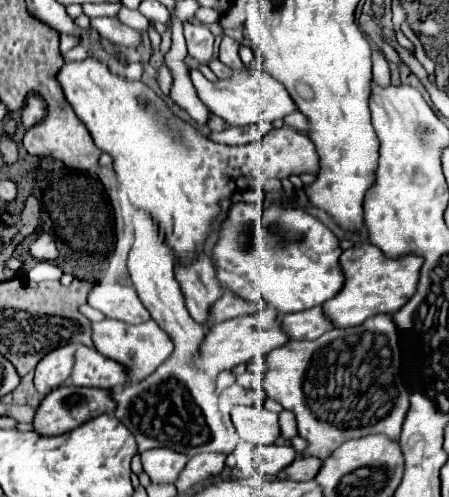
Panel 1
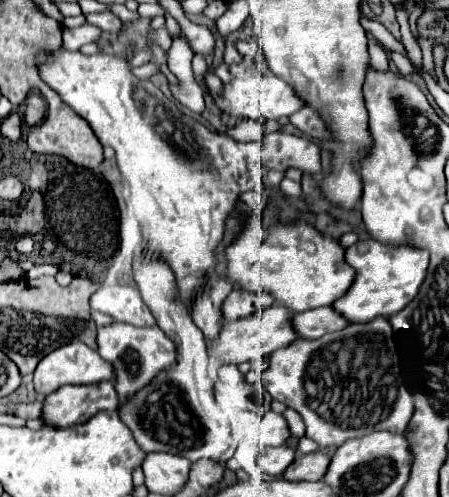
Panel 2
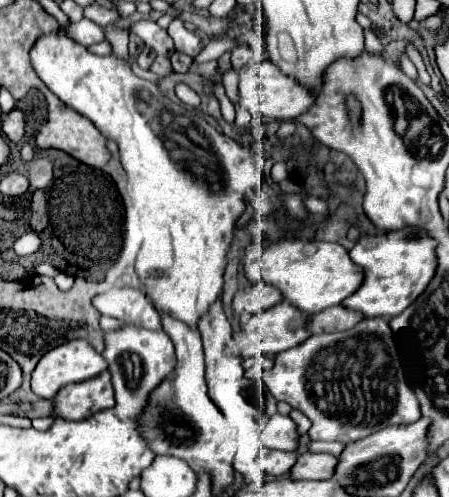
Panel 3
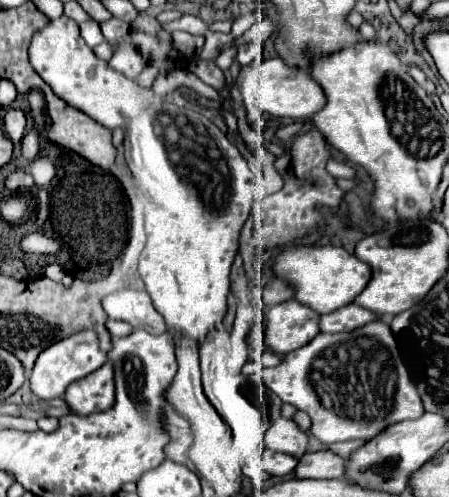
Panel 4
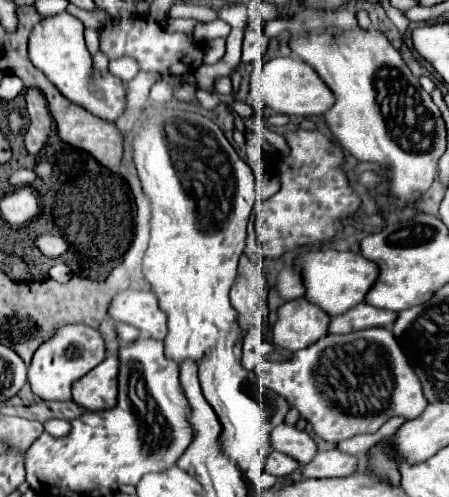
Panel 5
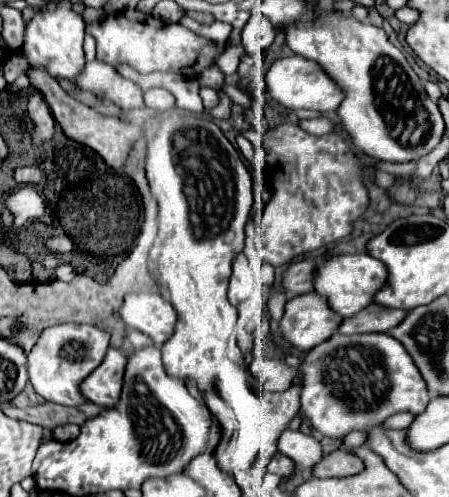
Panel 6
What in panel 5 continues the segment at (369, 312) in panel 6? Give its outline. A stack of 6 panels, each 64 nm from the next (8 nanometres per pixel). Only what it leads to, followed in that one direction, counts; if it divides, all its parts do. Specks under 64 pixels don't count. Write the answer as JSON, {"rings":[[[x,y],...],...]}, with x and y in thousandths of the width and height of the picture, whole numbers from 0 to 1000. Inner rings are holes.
{"rings":[[[797,612],[757,636],[739,636],[731,652],[735,672],[775,672],[829,656],[869,656],[882,644],[882,628],[842,624],[820,612]]]}

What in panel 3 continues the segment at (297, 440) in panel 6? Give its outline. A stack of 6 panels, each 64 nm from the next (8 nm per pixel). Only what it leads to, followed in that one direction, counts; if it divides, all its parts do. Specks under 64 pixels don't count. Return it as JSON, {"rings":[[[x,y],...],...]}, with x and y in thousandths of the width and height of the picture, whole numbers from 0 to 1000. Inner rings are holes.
{"rings":[[[621,831],[601,839],[592,853],[575,853],[584,897],[601,905],[659,905],[659,853],[641,837]]]}

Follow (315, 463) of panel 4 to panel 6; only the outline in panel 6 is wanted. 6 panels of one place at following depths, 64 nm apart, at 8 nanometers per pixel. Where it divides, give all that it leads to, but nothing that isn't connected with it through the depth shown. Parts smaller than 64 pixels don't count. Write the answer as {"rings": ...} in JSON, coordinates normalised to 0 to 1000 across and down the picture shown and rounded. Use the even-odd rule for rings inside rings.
{"rings":[[[744,905],[735,913],[722,913],[717,926],[695,942],[695,954],[704,962],[744,962],[744,958],[788,958],[806,950],[811,934],[806,926],[775,909],[775,905]]]}

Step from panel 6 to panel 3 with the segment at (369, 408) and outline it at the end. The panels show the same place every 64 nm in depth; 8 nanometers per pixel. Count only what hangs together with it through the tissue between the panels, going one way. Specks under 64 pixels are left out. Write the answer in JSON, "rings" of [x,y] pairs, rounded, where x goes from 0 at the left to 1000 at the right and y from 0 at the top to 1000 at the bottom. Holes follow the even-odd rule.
{"rings":[[[855,640],[806,644],[806,652],[793,652],[788,660],[766,668],[690,676],[659,700],[615,712],[610,736],[597,748],[588,748],[584,761],[606,797],[615,797],[615,805],[633,805],[653,823],[686,829],[686,845],[695,849],[686,865],[690,885],[775,893],[829,869],[842,869],[846,861],[882,853],[918,853],[935,841],[931,805],[918,781],[904,773],[873,660]]]}

